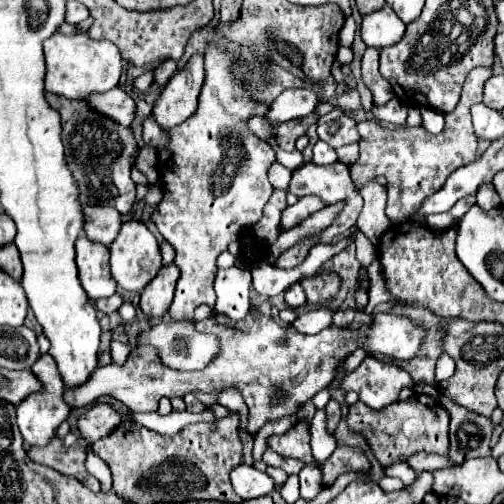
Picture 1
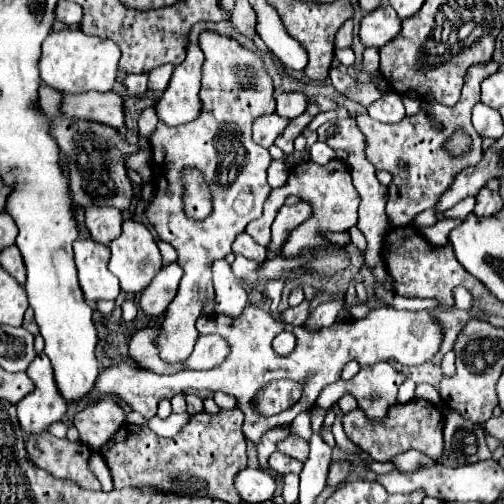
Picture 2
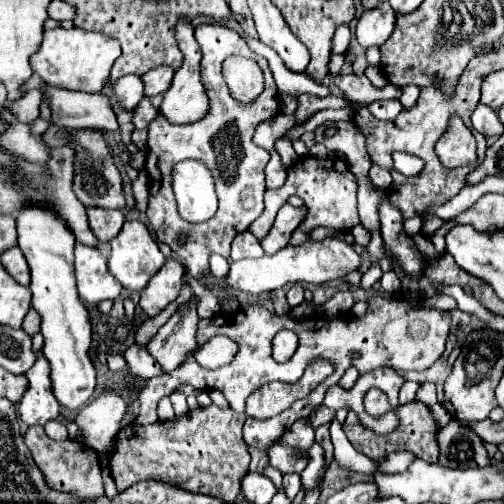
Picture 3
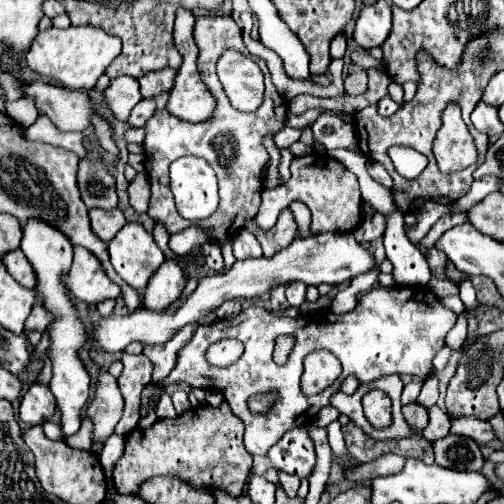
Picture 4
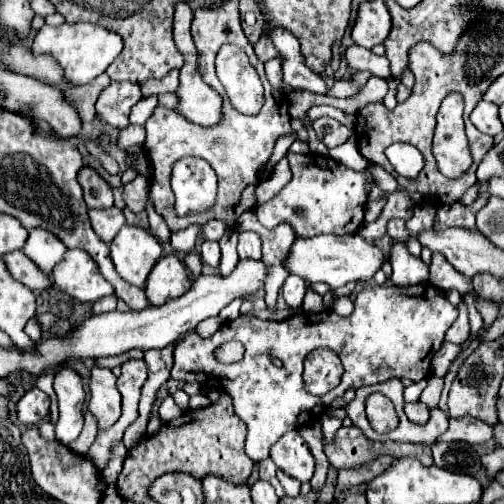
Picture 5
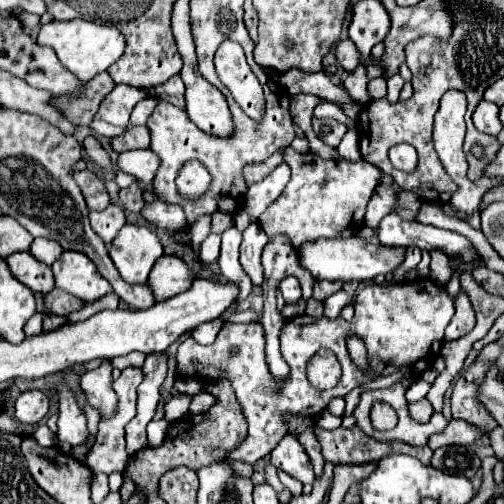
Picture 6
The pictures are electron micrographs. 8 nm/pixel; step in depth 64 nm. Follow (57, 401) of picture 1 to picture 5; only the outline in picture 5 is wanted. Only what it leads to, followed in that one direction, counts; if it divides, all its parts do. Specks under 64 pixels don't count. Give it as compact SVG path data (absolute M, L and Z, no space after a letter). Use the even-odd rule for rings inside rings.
M32 388L20 398L16 410L18 410L20 422L38 424L40 420L48 418L48 414L50 414L50 396L44 394L40 388Z

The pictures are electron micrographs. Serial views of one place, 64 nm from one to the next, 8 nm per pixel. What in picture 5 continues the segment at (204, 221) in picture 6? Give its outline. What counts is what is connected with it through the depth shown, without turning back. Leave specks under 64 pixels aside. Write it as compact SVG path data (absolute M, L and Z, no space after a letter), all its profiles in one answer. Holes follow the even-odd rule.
M195 252L187 254L184 258L184 262L187 268L192 272L192 280L196 280L201 275L202 271L200 253Z

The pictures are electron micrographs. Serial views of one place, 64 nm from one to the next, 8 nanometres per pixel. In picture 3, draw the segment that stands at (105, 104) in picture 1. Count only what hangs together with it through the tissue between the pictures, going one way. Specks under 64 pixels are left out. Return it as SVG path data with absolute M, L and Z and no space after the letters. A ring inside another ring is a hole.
M48 86L52 100L52 120L64 128L100 128L118 132L118 120L112 110L112 100L104 94L68 92Z

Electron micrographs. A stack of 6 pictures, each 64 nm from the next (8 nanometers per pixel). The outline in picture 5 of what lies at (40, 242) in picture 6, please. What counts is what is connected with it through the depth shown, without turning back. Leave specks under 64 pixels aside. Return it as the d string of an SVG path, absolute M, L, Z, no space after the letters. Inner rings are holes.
M32 228L24 244L24 254L46 274L52 276L52 270L58 262L64 260L66 246L48 230Z

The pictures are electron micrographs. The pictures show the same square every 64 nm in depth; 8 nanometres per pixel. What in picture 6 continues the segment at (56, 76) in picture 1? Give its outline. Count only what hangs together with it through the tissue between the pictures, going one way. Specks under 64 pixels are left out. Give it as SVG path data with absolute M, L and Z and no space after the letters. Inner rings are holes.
M70 20L70 22L50 22L40 28L38 46L48 46L56 52L58 60L80 80L88 82L96 74L104 72L112 62L116 62L124 52L124 36L114 26L96 24L90 20Z

